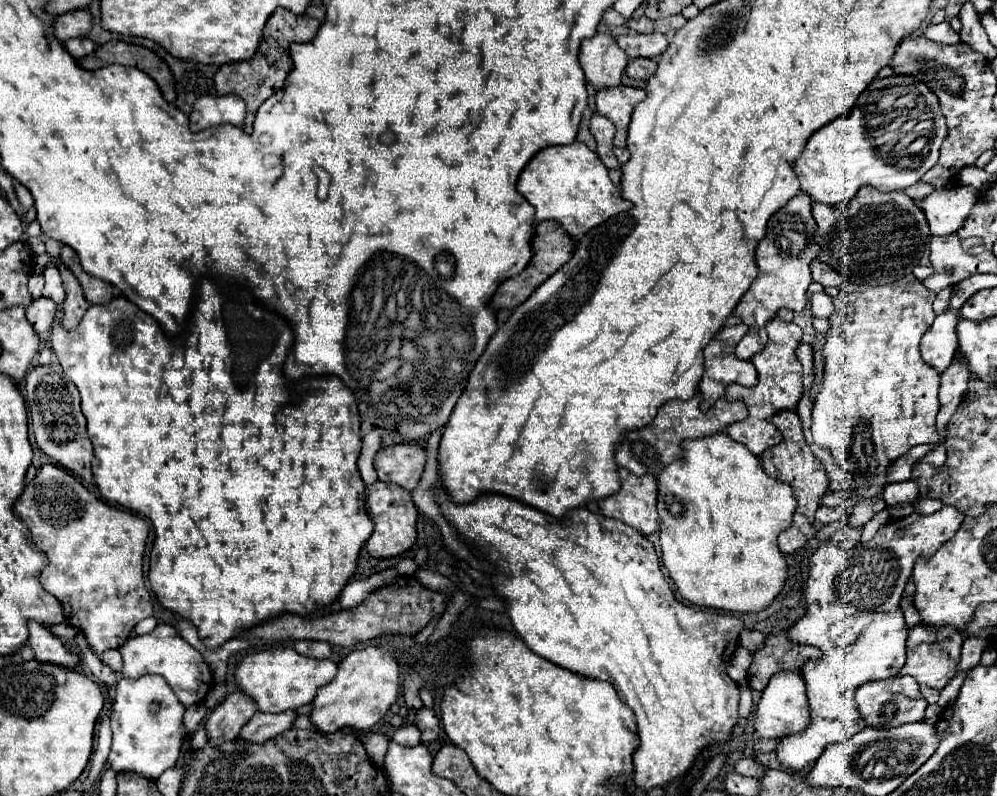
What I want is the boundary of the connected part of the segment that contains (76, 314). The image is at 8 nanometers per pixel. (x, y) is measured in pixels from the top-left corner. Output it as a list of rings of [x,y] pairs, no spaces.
[[[59,264],[59,272],[61,272],[61,278],[63,278],[63,284],[65,284],[65,292],[67,292],[67,298],[63,302],[63,326],[67,330],[73,330],[79,320],[83,318],[83,314],[87,312],[89,308],[89,302],[85,300],[83,296],[83,290],[81,290],[81,284],[79,280],[71,274],[71,270],[63,264]]]

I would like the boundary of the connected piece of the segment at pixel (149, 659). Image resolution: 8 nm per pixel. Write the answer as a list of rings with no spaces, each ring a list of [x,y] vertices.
[[[159,624],[151,634],[129,638],[119,648],[119,652],[125,662],[123,670],[121,670],[123,678],[141,678],[145,674],[159,674],[169,682],[171,690],[175,692],[175,696],[179,698],[179,702],[183,706],[199,704],[211,688],[211,672],[209,672],[209,666],[205,664],[203,656],[191,644],[187,644],[179,636],[179,632],[169,624]]]

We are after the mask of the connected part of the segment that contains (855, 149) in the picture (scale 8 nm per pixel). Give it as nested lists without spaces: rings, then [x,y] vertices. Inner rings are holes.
[[[853,108],[849,114],[835,118],[833,122],[819,128],[809,140],[803,150],[803,154],[793,162],[793,170],[801,182],[801,190],[811,196],[811,200],[821,204],[843,204],[849,202],[857,190],[865,184],[877,188],[879,192],[893,192],[893,190],[905,190],[907,186],[921,180],[921,176],[933,168],[933,164],[939,160],[939,146],[947,136],[945,124],[933,124],[929,128],[927,146],[921,154],[909,156],[905,160],[899,160],[895,164],[889,164],[889,160],[883,160],[877,150],[871,146],[867,138],[865,118],[861,108]]]

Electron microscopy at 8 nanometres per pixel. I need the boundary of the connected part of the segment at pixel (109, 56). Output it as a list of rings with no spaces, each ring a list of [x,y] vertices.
[[[111,40],[103,46],[95,48],[95,52],[91,56],[77,60],[77,64],[85,70],[99,70],[99,68],[105,68],[111,64],[139,68],[141,72],[149,74],[155,80],[155,84],[159,86],[159,90],[163,92],[163,98],[167,102],[171,102],[171,104],[175,102],[175,82],[173,82],[171,70],[157,54],[153,54],[147,48],[127,44],[121,40]]]

